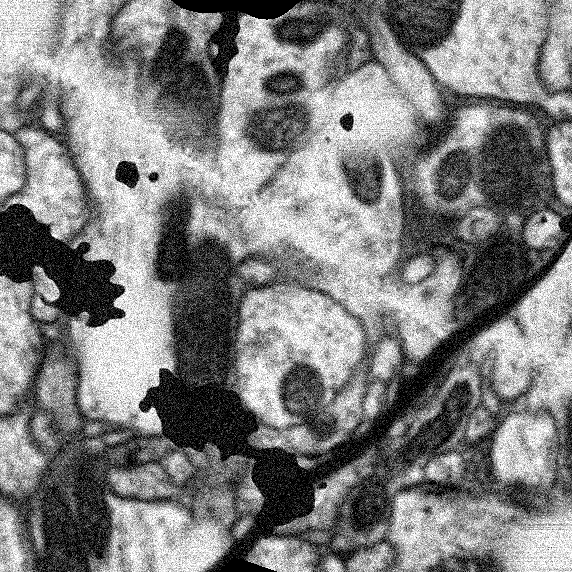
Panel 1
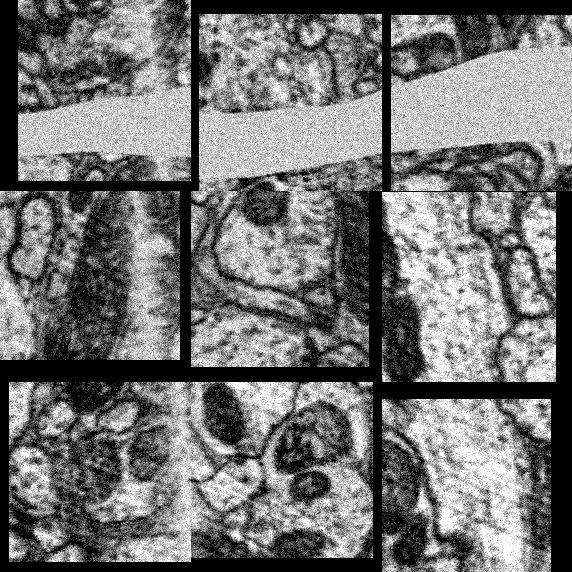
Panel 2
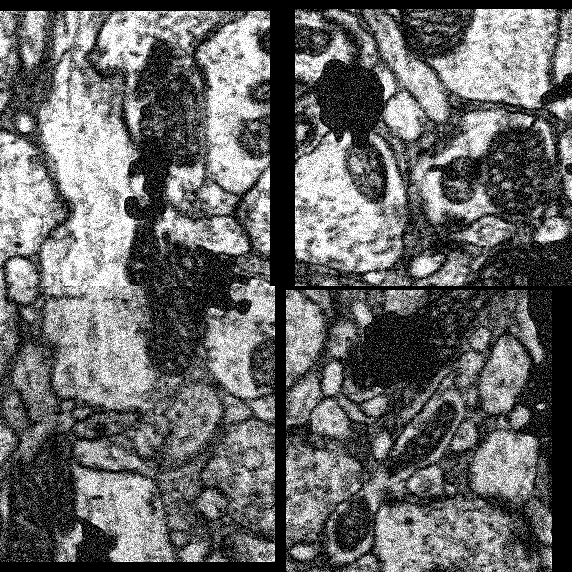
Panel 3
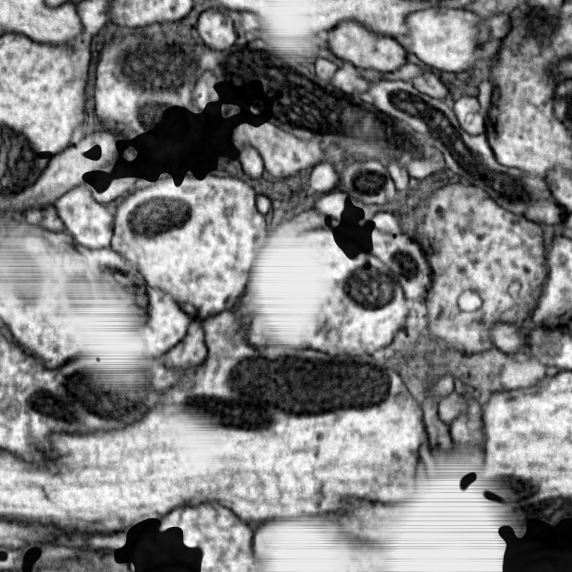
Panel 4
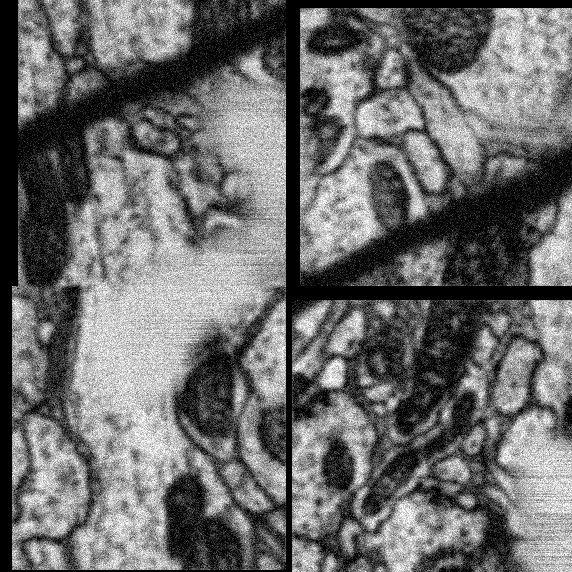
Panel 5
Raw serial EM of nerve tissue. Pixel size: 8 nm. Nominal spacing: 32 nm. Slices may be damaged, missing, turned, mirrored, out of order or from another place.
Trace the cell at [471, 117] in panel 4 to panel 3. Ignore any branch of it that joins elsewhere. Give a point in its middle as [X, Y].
[426, 483]

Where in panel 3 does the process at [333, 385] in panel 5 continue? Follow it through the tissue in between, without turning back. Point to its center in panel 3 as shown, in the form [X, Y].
[332, 379]

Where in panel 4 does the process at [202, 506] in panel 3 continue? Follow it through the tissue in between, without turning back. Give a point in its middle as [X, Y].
[507, 336]

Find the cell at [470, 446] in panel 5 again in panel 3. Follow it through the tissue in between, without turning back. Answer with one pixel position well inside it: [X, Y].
[466, 436]

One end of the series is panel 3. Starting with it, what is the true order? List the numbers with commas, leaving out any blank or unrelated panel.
3, 1, 4, 2, 5

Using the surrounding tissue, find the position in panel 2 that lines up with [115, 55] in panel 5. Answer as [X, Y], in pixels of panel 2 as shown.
[472, 257]

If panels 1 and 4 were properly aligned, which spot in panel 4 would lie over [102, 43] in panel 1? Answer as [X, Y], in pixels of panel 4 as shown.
[50, 475]

